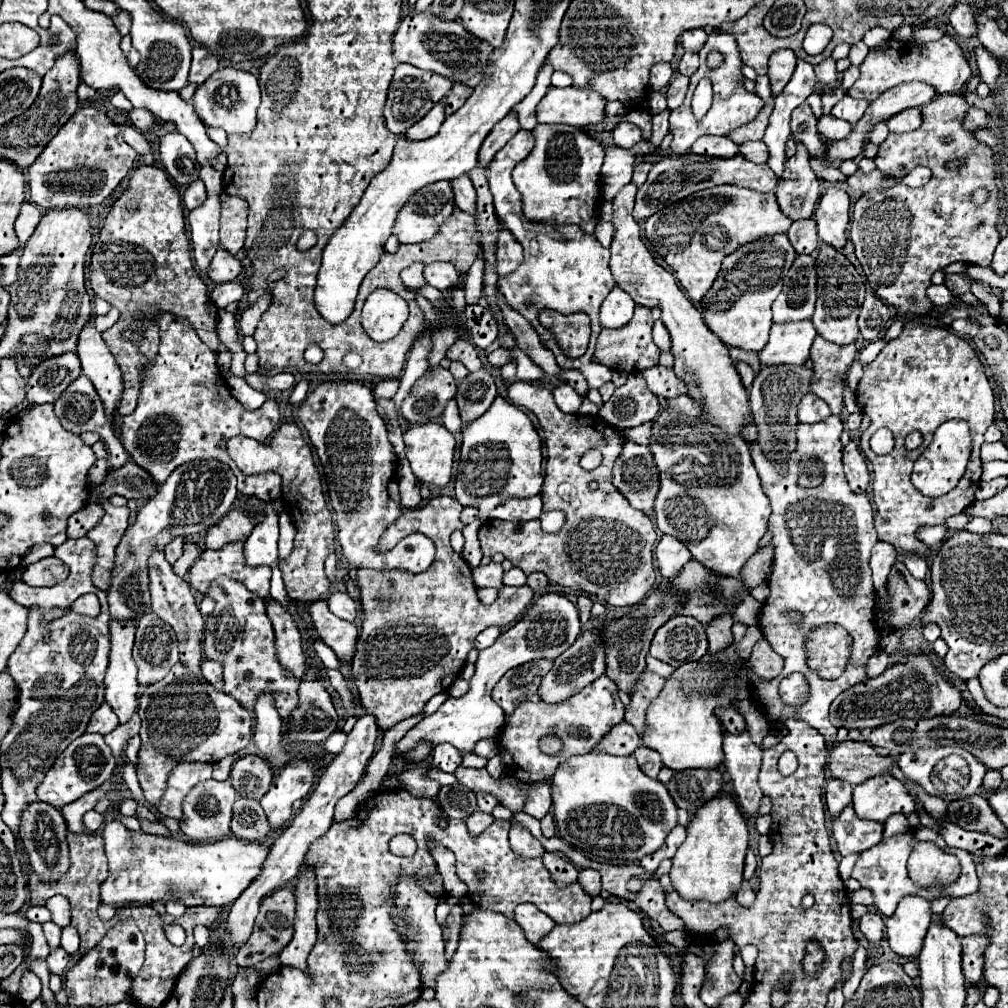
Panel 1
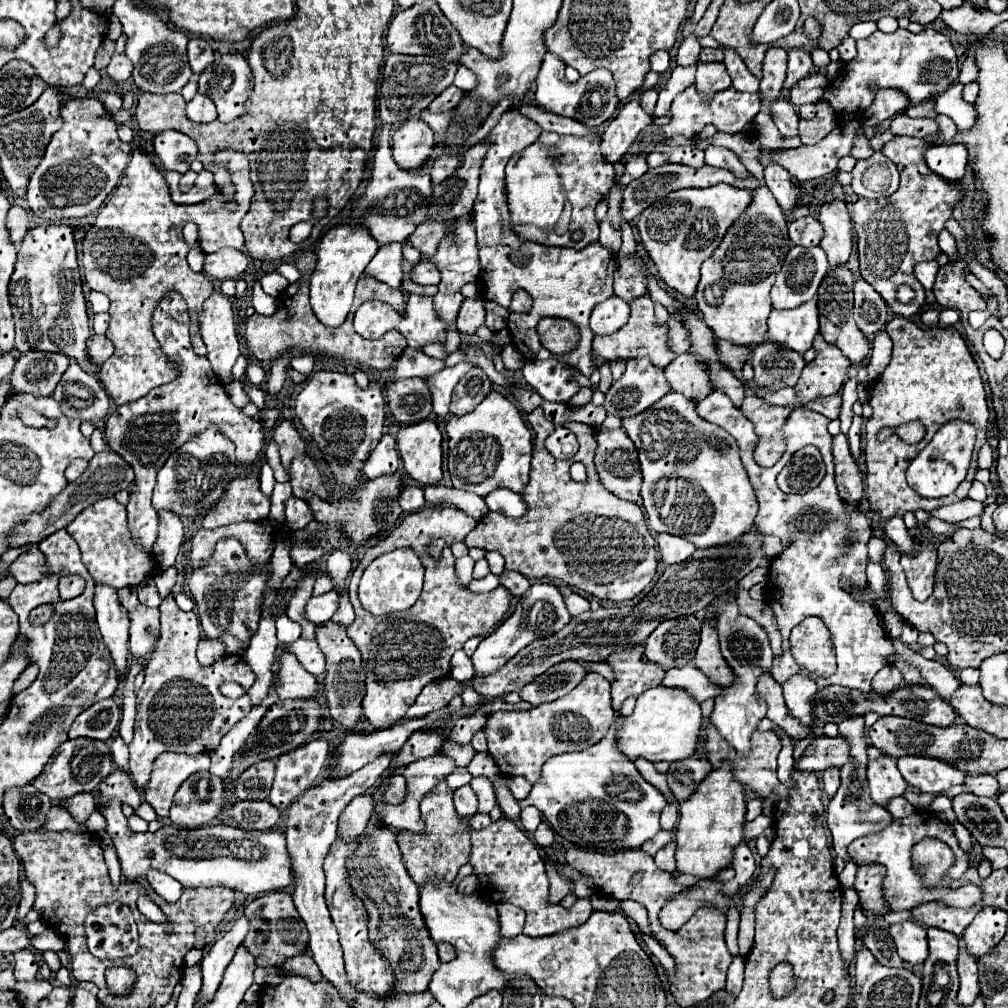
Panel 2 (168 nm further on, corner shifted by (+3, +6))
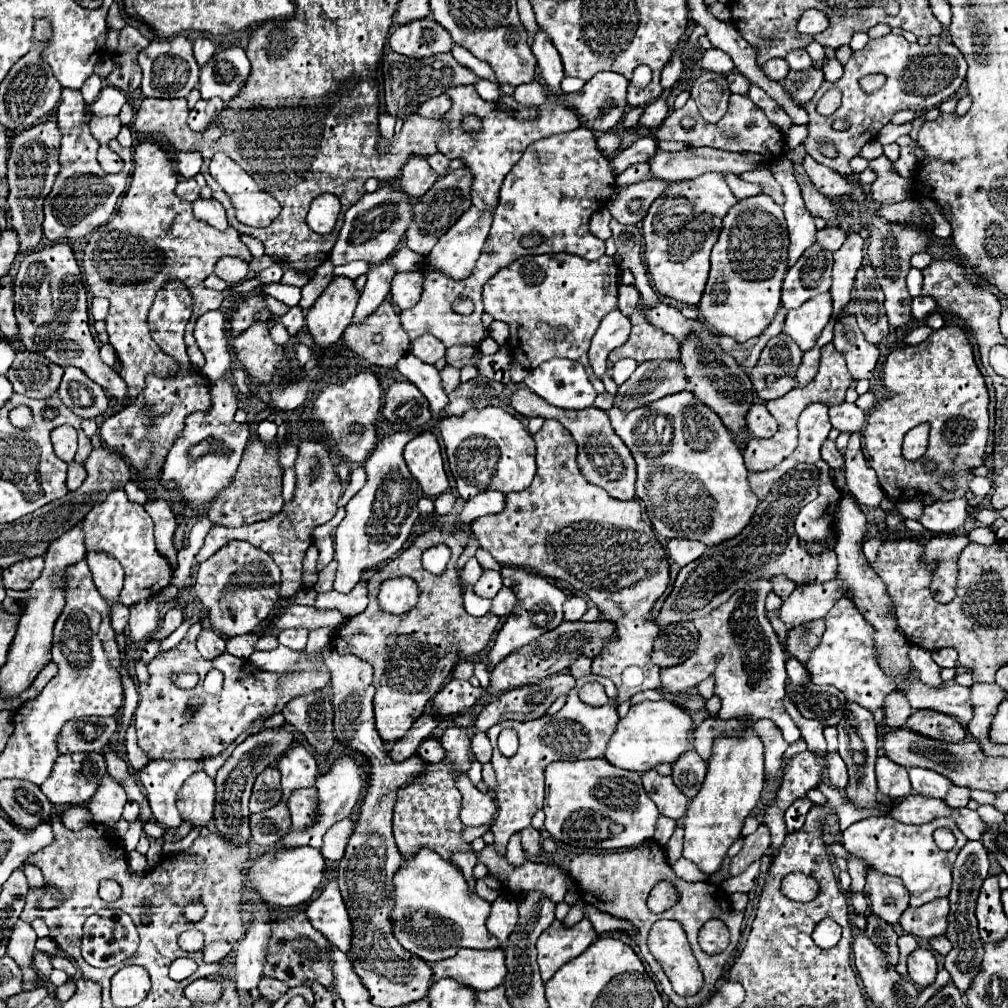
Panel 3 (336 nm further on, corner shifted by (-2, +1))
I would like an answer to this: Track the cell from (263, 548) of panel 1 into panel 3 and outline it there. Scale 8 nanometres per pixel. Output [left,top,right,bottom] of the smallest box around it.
[257,420,277,440]

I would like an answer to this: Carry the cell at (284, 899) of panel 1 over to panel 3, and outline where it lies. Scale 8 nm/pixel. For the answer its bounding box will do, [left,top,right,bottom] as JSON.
[263,912,333,990]

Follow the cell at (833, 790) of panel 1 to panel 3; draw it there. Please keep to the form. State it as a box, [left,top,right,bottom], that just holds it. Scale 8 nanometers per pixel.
[827,752,849,790]

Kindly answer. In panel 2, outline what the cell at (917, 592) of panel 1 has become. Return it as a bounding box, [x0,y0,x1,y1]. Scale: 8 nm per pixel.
[900,547,936,601]

